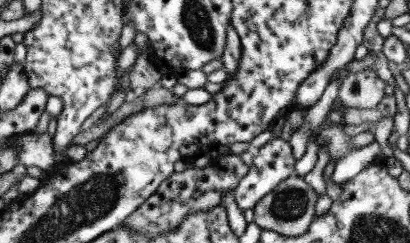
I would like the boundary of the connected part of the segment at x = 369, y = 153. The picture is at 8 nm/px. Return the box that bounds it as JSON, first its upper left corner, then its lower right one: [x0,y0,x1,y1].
[331,142,381,185]

